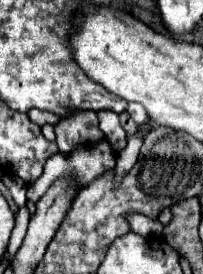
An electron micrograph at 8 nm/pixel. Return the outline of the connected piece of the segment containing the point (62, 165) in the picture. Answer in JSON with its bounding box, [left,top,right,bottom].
[26,140,116,202]

